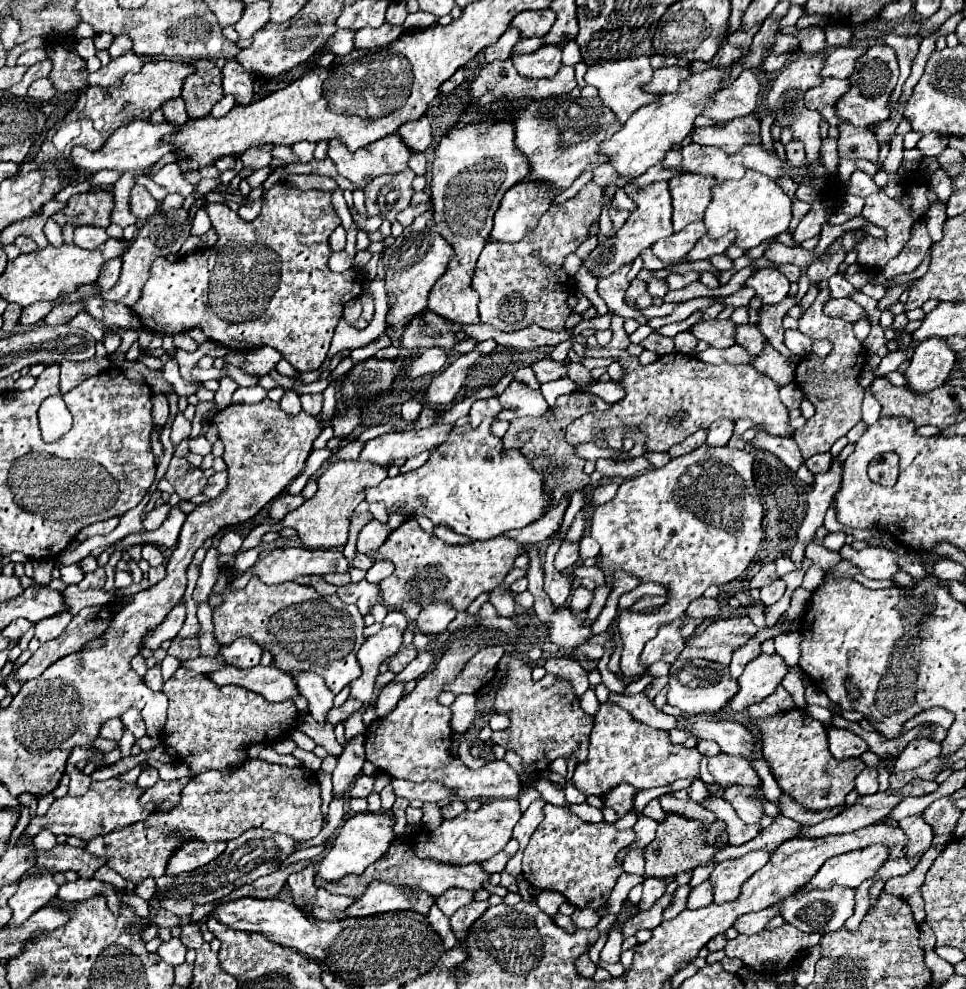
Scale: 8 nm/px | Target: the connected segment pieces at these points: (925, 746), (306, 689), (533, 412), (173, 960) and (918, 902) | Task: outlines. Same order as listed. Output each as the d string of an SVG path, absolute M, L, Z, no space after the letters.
M915 738L907 748L893 760L893 770L891 772L905 772L923 766L931 758L939 756L939 744L929 738Z
M301 672L297 674L297 684L301 684L301 694L309 700L309 710L313 712L313 720L319 724L325 724L327 712L333 708L333 694L321 680L321 676L313 672Z
M513 380L505 392L499 396L501 402L501 414L497 414L497 420L513 420L517 416L543 416L549 408L545 398L539 390L531 390L523 382Z
M171 938L169 942L163 942L157 950L157 954L171 966L179 966L185 962L187 948L183 946L183 942L179 938Z
M917 890L915 894L906 899L906 902L911 907L916 923L920 924L925 921L926 913L924 910L924 900L921 891Z

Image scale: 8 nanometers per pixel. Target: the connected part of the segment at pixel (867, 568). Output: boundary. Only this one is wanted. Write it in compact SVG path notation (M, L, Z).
M843 546L839 554L847 560L851 560L855 566L861 568L863 576L867 578L893 578L901 568L897 564L897 554L887 548L865 548L861 552L855 552L851 546Z

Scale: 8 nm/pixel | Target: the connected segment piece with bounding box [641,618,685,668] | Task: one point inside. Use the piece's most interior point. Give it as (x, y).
(666, 646)

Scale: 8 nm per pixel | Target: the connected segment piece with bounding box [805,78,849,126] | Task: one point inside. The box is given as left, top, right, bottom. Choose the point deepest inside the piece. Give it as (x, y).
(824, 97)

